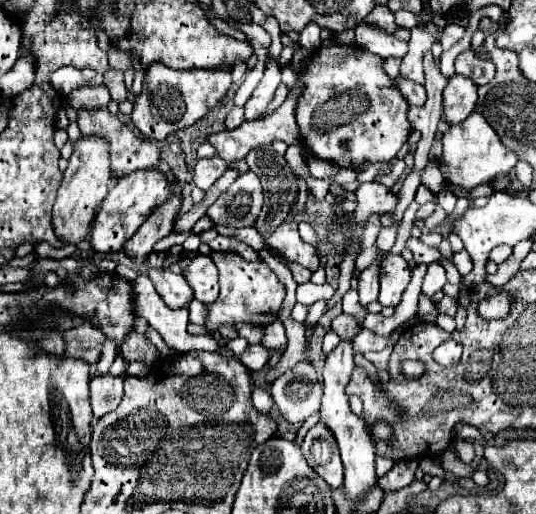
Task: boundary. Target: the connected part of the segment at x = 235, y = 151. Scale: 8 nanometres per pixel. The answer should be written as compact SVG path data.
M301 82L295 84L295 88L289 92L287 100L283 102L283 106L279 106L271 116L263 118L263 120L251 120L251 122L243 122L239 128L235 130L223 130L223 132L217 132L217 134L211 134L207 138L209 144L213 144L217 148L217 156L221 156L223 160L227 162L233 162L233 160L245 160L245 156L251 152L251 150L257 150L261 146L267 146L275 140L283 140L285 144L301 144L301 134L299 134L299 128L297 128L297 122L295 122L295 106L297 106L297 98L299 98L299 92L303 92L301 88Z

